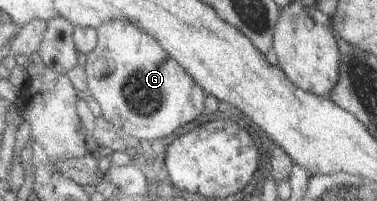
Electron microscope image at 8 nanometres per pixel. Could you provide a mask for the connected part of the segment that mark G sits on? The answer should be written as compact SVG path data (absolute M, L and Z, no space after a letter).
M110 20L98 29L98 47L87 54L84 69L87 75L88 93L100 105L102 117L126 135L135 137L144 145L153 139L172 135L176 129L196 121L205 111L205 89L176 61L152 35L134 22Z

